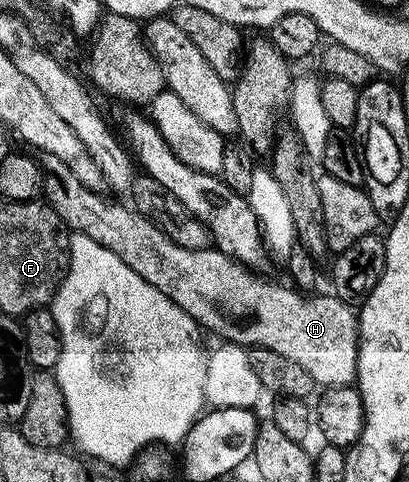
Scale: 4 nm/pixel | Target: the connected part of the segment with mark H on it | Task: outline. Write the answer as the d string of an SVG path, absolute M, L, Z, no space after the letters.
M48 153L38 154L39 163L43 166L43 192L48 205L61 215L61 219L67 224L72 234L83 233L93 243L101 243L117 259L125 263L125 267L133 267L145 283L157 287L161 295L173 299L181 311L185 311L195 320L200 330L208 329L211 333L219 336L218 340L223 343L241 345L244 347L258 347L277 351L277 355L285 355L293 363L305 367L309 375L314 379L316 386L336 389L342 385L354 386L356 384L355 372L357 371L357 355L359 354L359 323L357 313L352 306L334 295L317 297L318 295L304 296L302 292L283 285L274 285L271 281L262 281L258 272L252 271L248 266L233 260L225 255L220 249L208 247L206 249L190 249L181 247L161 231L161 227L150 221L144 213L130 204L122 205L122 200L106 201L102 192L85 187L73 171L69 171L66 163L61 163L57 155Z

